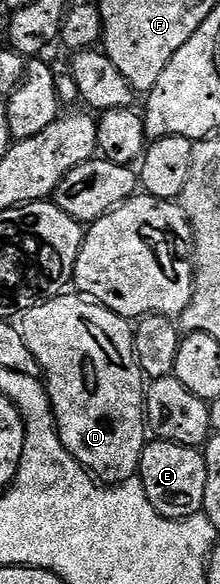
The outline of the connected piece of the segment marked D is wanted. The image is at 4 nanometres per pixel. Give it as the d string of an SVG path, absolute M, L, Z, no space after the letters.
M62 294L55 296L51 300L44 300L42 304L37 304L29 308L19 320L21 337L23 342L27 342L27 350L35 354L35 362L40 366L43 373L43 383L49 392L49 405L53 407L53 421L57 423L57 433L63 442L63 446L76 458L87 471L91 473L100 483L106 486L122 484L125 480L134 479L138 475L141 466L141 455L147 443L147 417L145 415L145 398L147 395L147 377L141 371L137 361L137 354L134 348L134 329L130 321L125 317L115 314L110 308L104 308L88 298L80 295Z

